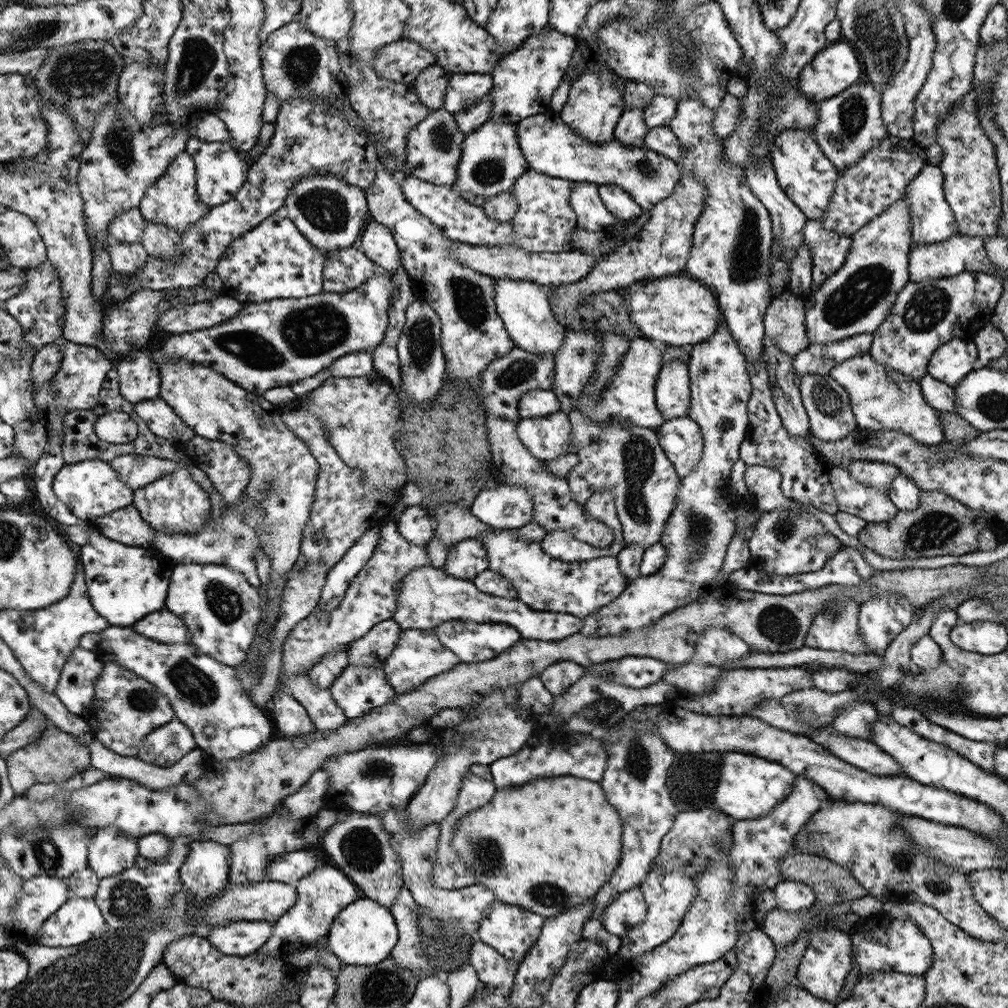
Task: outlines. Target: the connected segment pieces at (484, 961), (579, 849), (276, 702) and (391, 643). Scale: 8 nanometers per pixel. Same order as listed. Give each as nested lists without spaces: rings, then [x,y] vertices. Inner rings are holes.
[[[480,940],[471,946],[469,953],[469,963],[481,984],[492,985],[498,991],[511,990],[520,962],[507,960],[495,948]]]
[[[562,776],[536,780],[518,788],[497,789],[488,804],[459,820],[452,847],[459,853],[459,860],[472,871],[475,883],[489,888],[498,901],[522,907],[547,919],[584,904],[607,883],[620,862],[620,834],[620,816],[608,804],[600,784]]]
[[[277,689],[273,695],[273,705],[276,716],[274,725],[276,737],[282,739],[306,737],[316,730],[305,705],[292,693]]]
[[[393,618],[378,623],[368,634],[348,645],[348,665],[382,666],[396,648],[401,631]]]

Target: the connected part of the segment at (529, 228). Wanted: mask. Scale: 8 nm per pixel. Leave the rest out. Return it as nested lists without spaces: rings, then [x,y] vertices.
[[[530,168],[514,183],[511,191],[517,202],[517,211],[511,220],[516,236],[515,246],[528,253],[564,253],[573,249],[572,233],[577,228],[577,216],[570,202],[571,185],[573,181],[562,178],[552,178]]]

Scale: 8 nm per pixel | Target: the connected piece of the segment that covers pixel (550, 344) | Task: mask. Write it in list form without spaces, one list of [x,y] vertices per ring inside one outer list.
[[[496,279],[494,303],[498,316],[516,347],[531,353],[556,356],[564,342],[568,327],[556,323],[554,313],[550,309],[548,293],[549,289],[526,280]]]

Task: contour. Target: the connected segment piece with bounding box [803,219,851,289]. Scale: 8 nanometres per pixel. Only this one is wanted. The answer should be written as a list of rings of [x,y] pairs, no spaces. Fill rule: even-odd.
[[[819,219],[806,221],[803,234],[813,260],[813,289],[820,289],[834,272],[844,266],[846,256],[850,252],[851,238],[836,231],[826,230]]]

